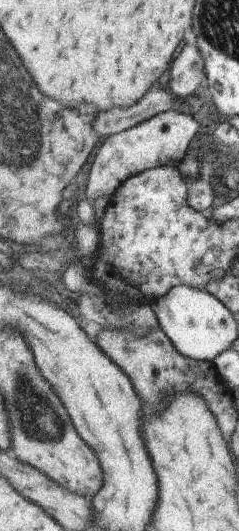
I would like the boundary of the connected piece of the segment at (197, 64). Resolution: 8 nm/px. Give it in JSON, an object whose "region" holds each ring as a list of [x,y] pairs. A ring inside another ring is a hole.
{"region":[[[188,44],[171,66],[167,88],[176,96],[186,98],[201,92],[204,78],[207,78],[204,54],[197,44]]]}

